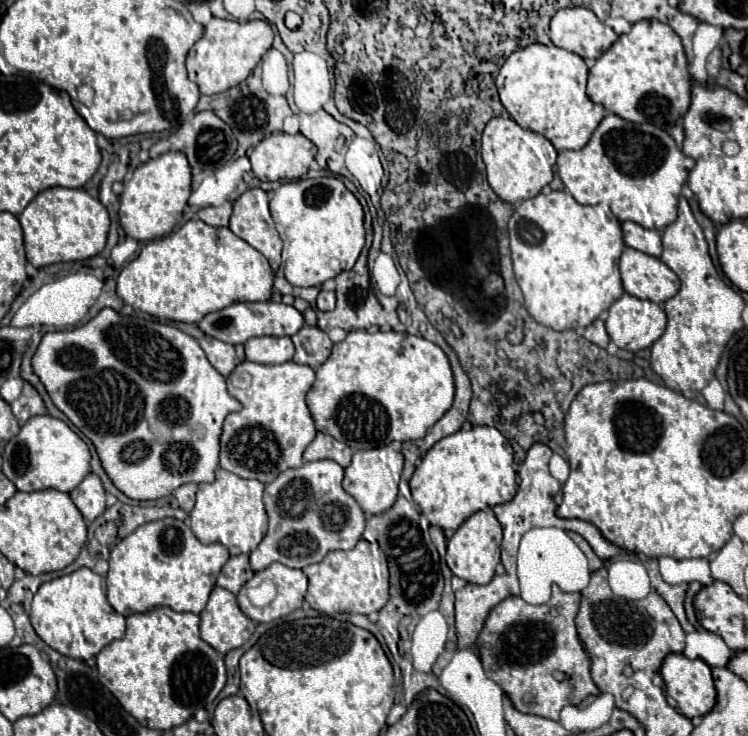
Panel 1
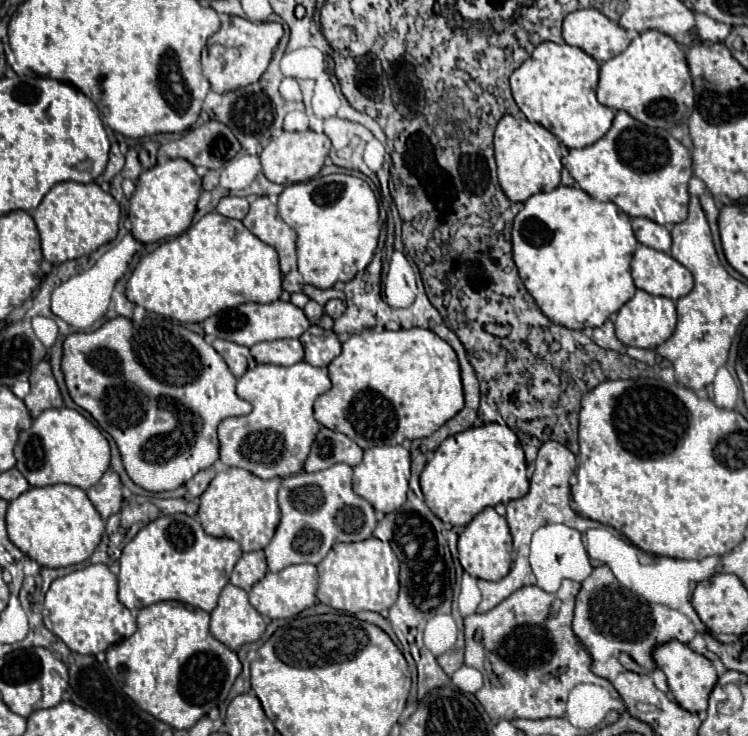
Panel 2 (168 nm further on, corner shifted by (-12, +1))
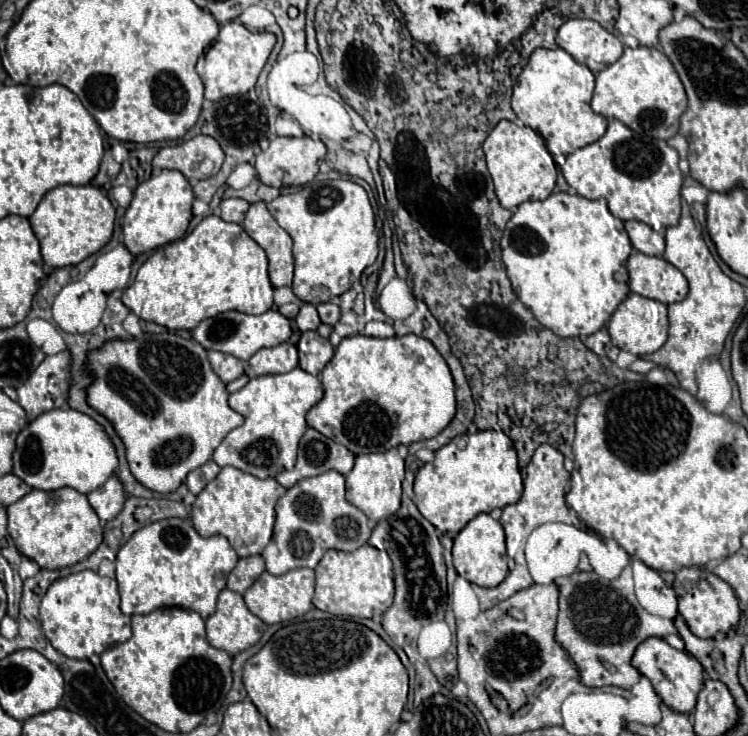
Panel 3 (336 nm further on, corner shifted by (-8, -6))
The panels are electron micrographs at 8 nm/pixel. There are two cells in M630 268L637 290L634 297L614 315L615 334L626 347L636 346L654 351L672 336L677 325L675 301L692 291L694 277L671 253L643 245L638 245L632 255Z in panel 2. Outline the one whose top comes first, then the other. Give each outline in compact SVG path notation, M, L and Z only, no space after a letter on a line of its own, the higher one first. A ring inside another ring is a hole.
M638 245L630 263L632 280L639 290L677 301L694 287L694 277L671 253Z
M637 289L634 297L626 302L617 314L614 315L613 324L615 334L626 347L635 347L655 350L668 340L677 325L677 311L675 301L661 296L652 296L644 290Z

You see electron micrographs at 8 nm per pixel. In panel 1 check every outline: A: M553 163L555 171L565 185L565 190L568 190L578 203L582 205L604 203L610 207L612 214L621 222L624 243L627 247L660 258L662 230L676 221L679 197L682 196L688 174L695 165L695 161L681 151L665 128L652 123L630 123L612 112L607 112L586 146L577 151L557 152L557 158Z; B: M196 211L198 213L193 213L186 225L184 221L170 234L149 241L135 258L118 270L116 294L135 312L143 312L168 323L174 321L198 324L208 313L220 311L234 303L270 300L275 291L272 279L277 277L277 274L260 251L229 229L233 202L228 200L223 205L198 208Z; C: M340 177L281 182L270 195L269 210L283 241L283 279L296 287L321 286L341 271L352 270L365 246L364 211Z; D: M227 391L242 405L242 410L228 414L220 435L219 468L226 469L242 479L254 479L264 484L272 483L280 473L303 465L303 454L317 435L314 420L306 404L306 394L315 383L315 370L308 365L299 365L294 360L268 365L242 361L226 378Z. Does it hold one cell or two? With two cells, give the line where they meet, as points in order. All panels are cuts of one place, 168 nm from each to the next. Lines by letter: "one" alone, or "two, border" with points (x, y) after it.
A: two, border (621, 222), (633, 220), (647, 228), (656, 228), (661, 231)
B: two, border (193, 216), (213, 226), (228, 226)
C: one
D: one

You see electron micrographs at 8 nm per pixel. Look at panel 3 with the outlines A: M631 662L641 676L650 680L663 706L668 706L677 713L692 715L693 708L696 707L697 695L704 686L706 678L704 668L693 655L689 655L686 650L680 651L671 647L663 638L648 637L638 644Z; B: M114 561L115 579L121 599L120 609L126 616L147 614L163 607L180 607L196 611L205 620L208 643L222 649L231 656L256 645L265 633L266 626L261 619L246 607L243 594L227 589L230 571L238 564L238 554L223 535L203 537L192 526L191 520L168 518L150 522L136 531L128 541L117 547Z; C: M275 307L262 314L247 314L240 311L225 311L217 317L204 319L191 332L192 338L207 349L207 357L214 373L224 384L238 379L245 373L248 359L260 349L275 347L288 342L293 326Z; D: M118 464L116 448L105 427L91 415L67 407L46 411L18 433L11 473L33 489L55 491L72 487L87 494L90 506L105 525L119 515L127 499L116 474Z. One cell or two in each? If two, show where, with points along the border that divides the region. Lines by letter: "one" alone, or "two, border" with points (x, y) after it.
A: one
B: two, border (226, 588), (217, 595), (215, 609), (204, 619)
C: two, border (207, 352), (211, 349), (228, 352), (246, 362)
D: two, border (115, 473), (99, 487), (86, 493)

